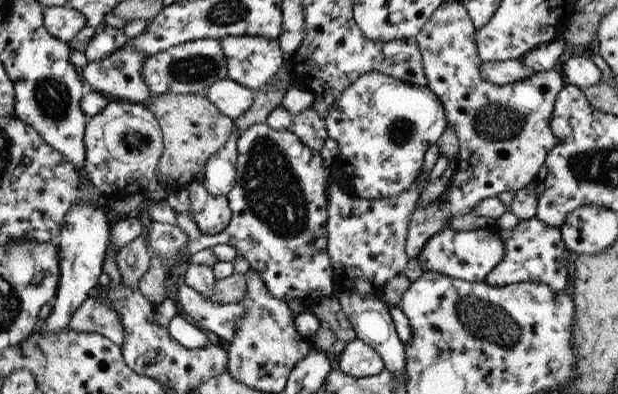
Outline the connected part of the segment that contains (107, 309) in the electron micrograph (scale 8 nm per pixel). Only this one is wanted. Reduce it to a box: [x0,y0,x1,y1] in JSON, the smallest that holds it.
[68,285,124,346]

